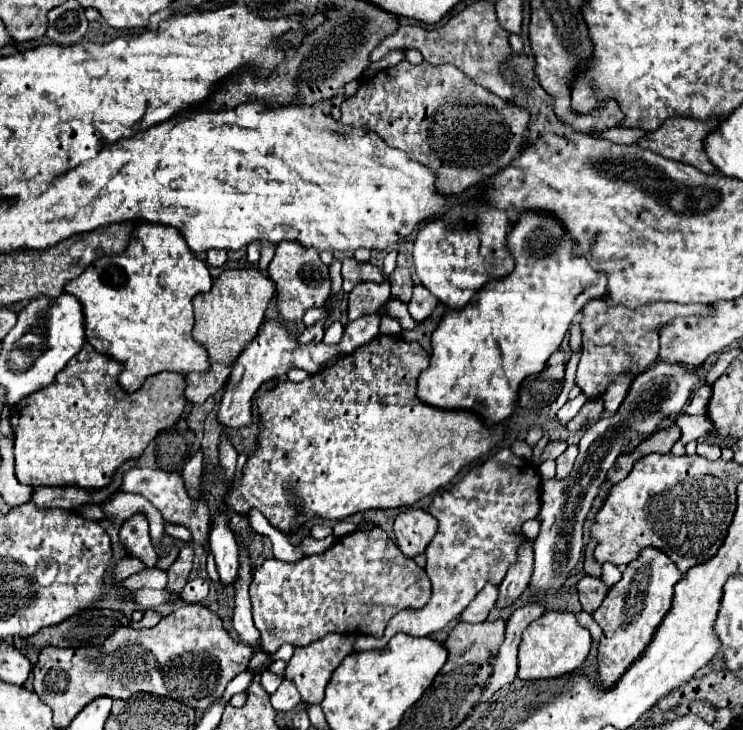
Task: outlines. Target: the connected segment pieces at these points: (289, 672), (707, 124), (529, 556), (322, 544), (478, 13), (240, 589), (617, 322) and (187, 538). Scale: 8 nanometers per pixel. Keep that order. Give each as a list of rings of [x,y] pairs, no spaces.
[[[328,635],[316,643],[310,643],[306,647],[296,647],[292,659],[286,665],[284,677],[290,679],[296,689],[302,693],[302,699],[306,703],[322,703],[324,699],[324,687],[330,681],[332,671],[342,663],[342,659],[354,651],[354,637],[352,635]]]
[[[672,117],[666,119],[664,125],[654,133],[642,137],[638,145],[644,145],[644,149],[650,149],[668,159],[688,163],[704,173],[716,175],[718,173],[716,167],[708,161],[708,155],[704,153],[704,139],[708,137],[708,133],[716,129],[718,123],[720,123],[718,117],[707,121]]]
[[[528,541],[520,547],[520,561],[508,571],[508,575],[504,577],[504,581],[500,585],[500,593],[498,593],[498,601],[496,601],[498,609],[510,607],[524,593],[524,589],[528,587],[530,575],[532,575],[532,563],[534,563],[532,541]]]
[[[330,535],[330,537],[326,537],[326,539],[312,539],[312,537],[308,537],[308,539],[304,539],[302,543],[300,543],[300,549],[302,549],[302,553],[308,557],[308,555],[318,555],[318,553],[324,553],[326,549],[330,549],[332,545],[334,545],[334,541],[336,541],[336,537],[334,535]]]
[[[476,1],[474,5],[466,7],[460,15],[452,17],[440,29],[426,29],[420,25],[398,27],[394,35],[380,41],[380,45],[370,53],[370,61],[380,61],[392,49],[418,49],[424,55],[424,61],[428,61],[430,65],[452,63],[460,71],[470,75],[478,85],[486,87],[494,95],[510,101],[514,97],[514,89],[500,75],[500,65],[512,55],[508,35],[510,33],[504,31],[496,19],[494,5],[488,1]]]
[[[242,549],[240,555],[240,573],[234,581],[236,587],[236,607],[234,607],[234,629],[240,635],[240,641],[248,643],[248,645],[256,645],[260,633],[254,627],[252,621],[252,609],[250,609],[250,597],[248,597],[248,585],[250,585],[250,559],[248,553]]]
[[[602,299],[590,301],[582,309],[582,359],[576,371],[576,385],[580,385],[582,393],[590,399],[602,397],[610,379],[618,373],[626,373],[632,363],[646,367],[658,355],[658,335],[656,327],[672,321],[674,317],[686,315],[704,315],[708,313],[708,305],[682,305],[682,303],[652,303],[640,305],[636,309],[624,309],[622,305],[608,305]]]
[[[165,522],[165,534],[185,542],[190,542],[192,540],[191,533],[186,527],[169,522]]]

